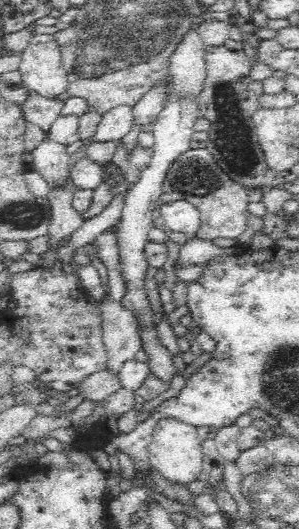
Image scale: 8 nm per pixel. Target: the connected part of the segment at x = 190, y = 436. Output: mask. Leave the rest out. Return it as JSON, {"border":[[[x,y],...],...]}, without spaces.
{"border":[[[163,418],[157,425],[153,434],[153,439],[148,447],[148,459],[152,468],[157,469],[159,474],[170,480],[172,483],[187,485],[197,480],[197,474],[201,472],[202,442],[196,432],[197,428],[189,426],[176,420],[175,418]]]}

